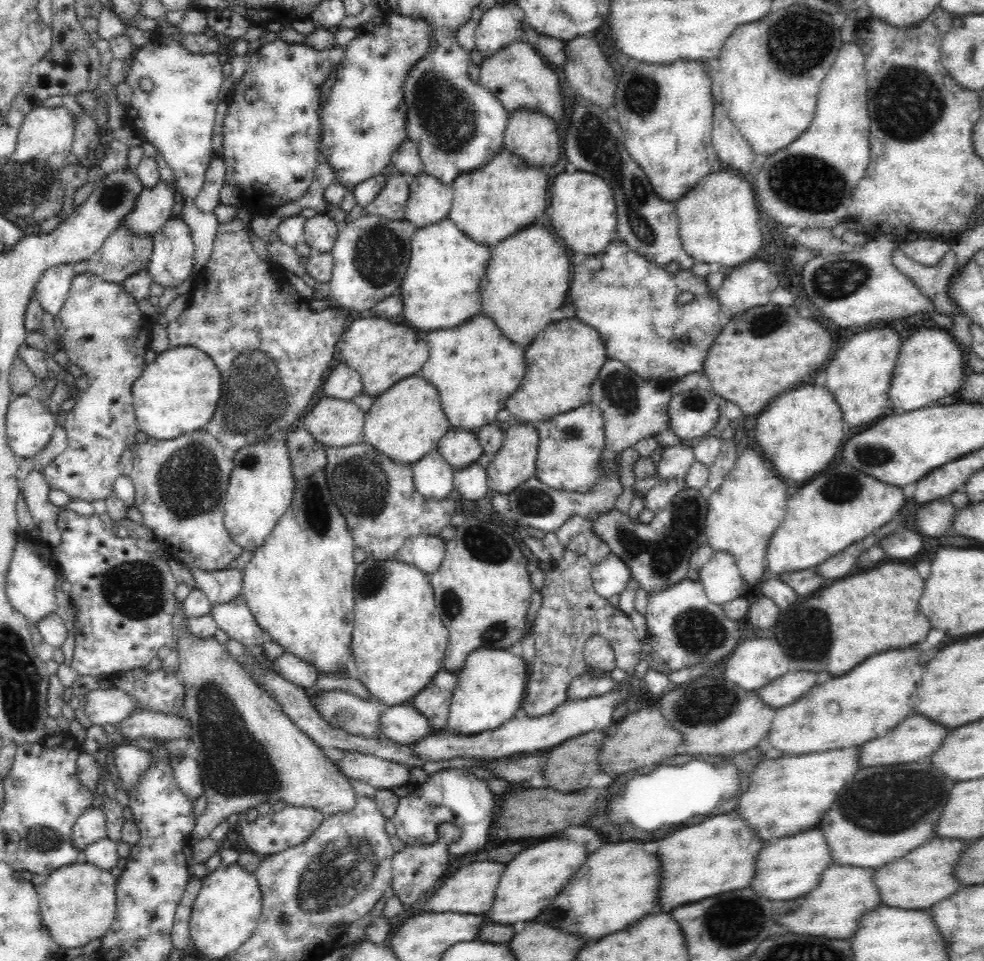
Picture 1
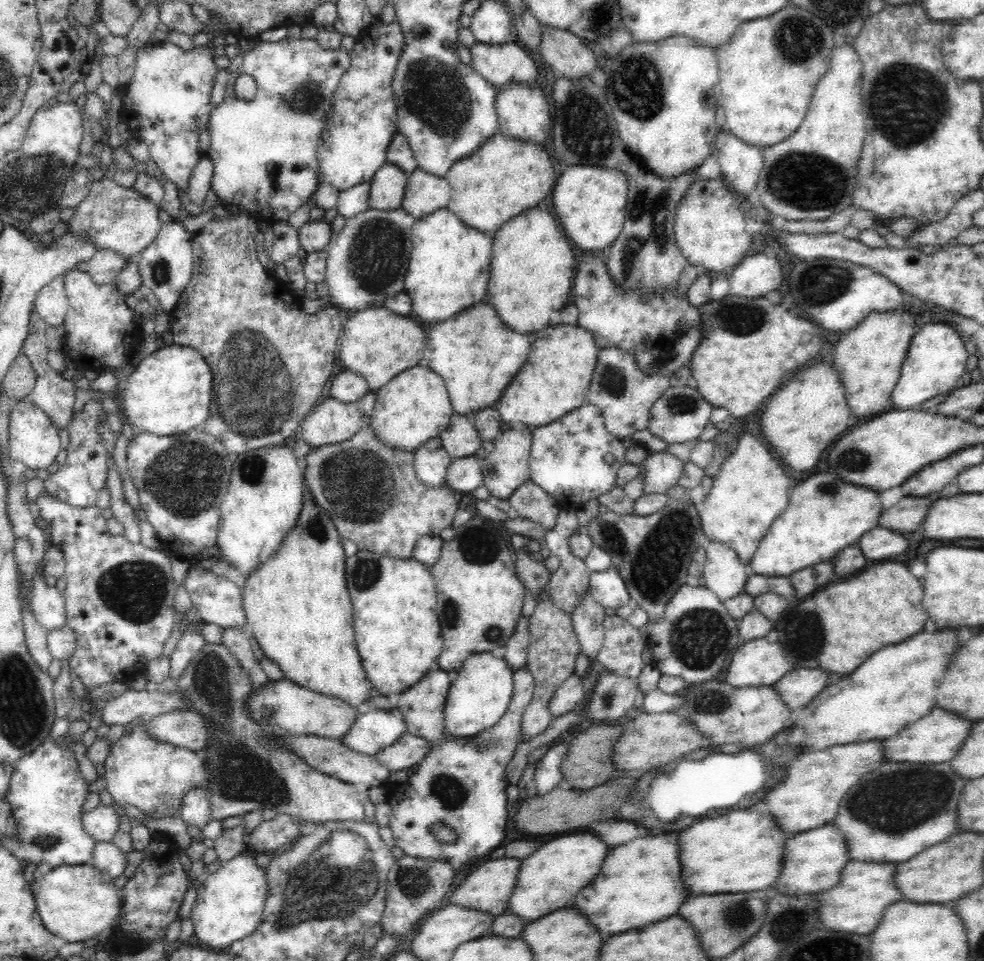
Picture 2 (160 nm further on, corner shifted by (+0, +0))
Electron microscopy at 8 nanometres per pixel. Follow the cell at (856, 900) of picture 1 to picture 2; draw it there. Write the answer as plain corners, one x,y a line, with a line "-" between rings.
851,860
842,869
841,881
831,889
815,893
820,900
820,920
828,930
868,934
876,930
884,911
904,898
895,883
896,862
862,862

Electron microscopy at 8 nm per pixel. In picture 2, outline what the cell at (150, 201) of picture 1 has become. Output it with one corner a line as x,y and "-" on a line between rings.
107,175
93,181
88,196
74,208
73,215
66,222
66,233
78,235
94,243
94,252
110,249
114,253
130,260
138,255
158,236
161,228
158,211
152,201
140,195
134,187
118,186

